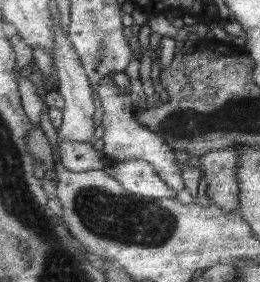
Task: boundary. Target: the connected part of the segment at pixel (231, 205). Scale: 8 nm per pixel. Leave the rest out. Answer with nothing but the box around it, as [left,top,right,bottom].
[198,149,238,212]

